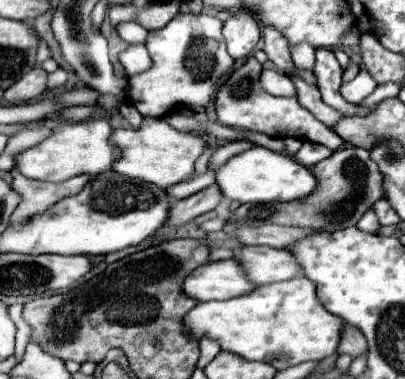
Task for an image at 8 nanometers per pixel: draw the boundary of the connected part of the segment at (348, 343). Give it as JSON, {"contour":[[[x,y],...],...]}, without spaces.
{"contour":[[[344,325],[342,335],[340,335],[340,343],[338,343],[338,353],[348,353],[352,357],[358,357],[364,351],[366,351],[366,339],[364,339],[362,331],[358,327]]]}

